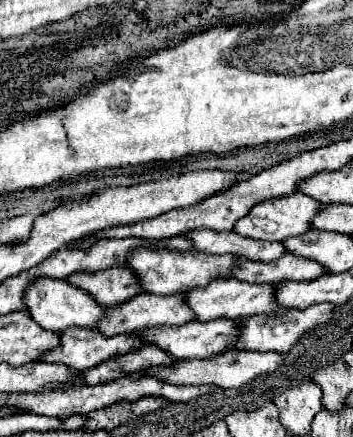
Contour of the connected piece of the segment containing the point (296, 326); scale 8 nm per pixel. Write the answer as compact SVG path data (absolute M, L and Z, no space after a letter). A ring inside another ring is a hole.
M319 303L319 305L313 305L309 309L281 309L281 311L271 313L271 315L253 315L247 321L239 323L239 335L237 335L235 349L241 349L241 351L276 351L285 353L305 333L311 333L315 329L315 325L327 323L331 319L331 313L333 313L333 305L331 303Z

